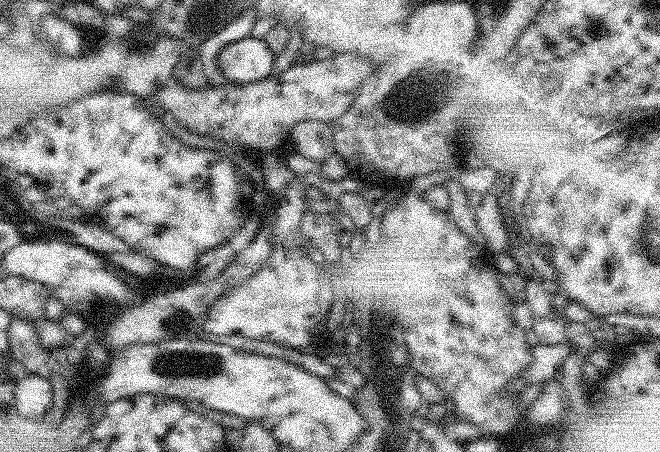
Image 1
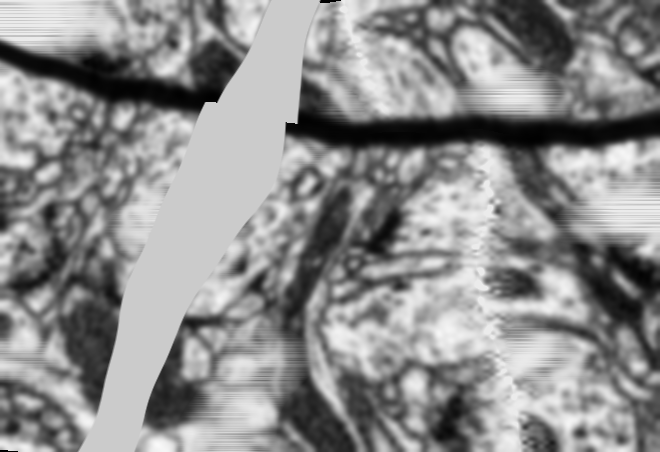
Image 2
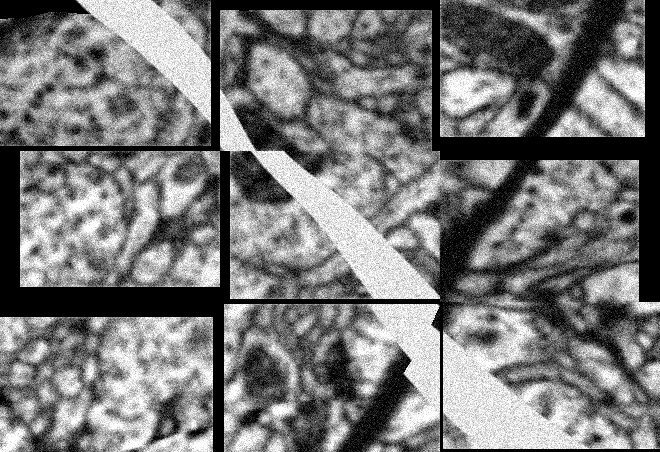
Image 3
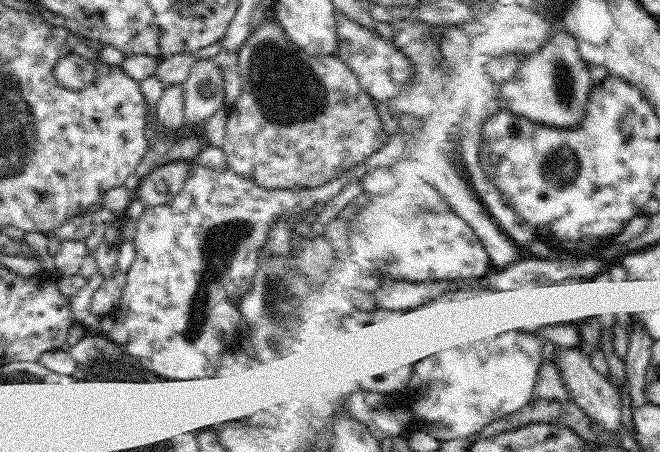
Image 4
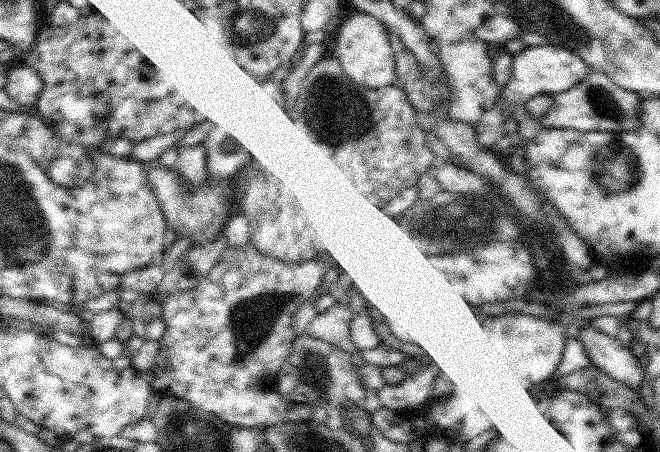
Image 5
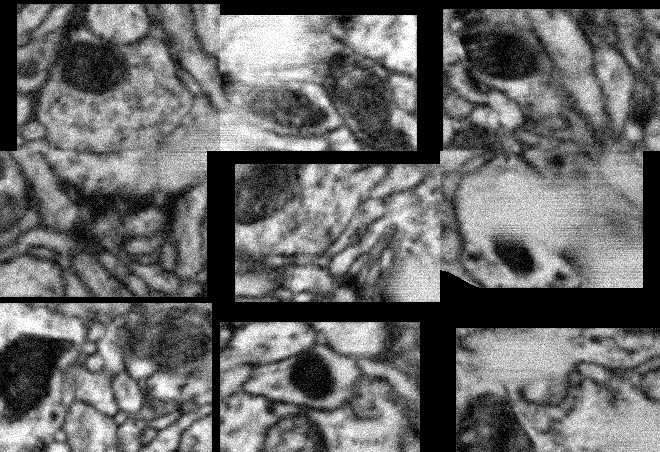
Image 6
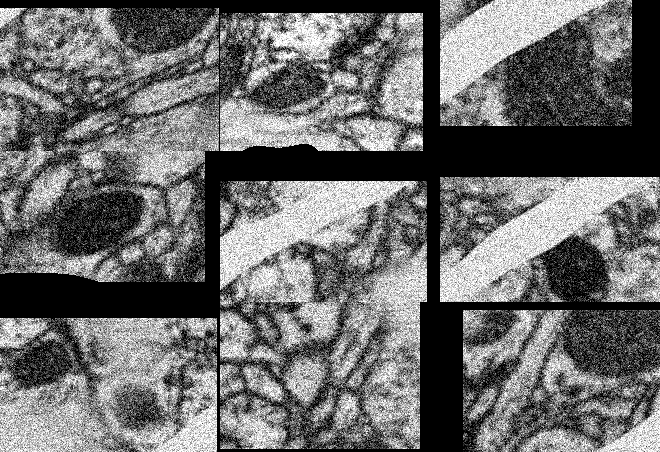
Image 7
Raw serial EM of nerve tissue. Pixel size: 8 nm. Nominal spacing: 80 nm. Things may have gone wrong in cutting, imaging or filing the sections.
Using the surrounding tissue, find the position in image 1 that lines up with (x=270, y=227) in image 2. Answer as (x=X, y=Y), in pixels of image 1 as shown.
(x=448, y=341)

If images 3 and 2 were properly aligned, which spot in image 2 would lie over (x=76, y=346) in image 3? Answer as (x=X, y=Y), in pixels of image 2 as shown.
(x=85, y=167)

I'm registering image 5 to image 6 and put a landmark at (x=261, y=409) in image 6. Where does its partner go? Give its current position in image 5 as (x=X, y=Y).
(x=579, y=140)

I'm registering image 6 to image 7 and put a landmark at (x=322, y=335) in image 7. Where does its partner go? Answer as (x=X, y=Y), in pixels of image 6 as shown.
(x=213, y=32)

